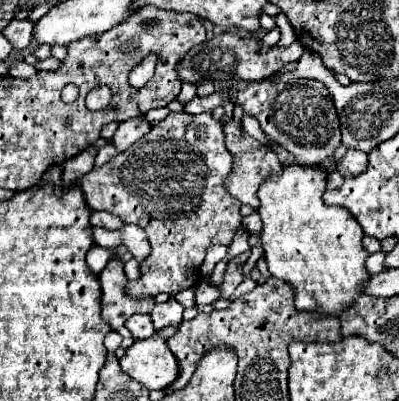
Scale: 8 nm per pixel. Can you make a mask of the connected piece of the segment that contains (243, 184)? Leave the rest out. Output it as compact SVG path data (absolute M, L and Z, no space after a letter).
M231 120L227 126L225 126L225 144L229 148L229 152L237 158L235 164L233 164L233 172L229 174L229 178L225 180L225 186L229 190L231 196L235 196L241 204L247 204L251 206L253 210L259 208L259 198L257 198L257 190L259 186L271 178L271 176L279 176L281 174L281 162L277 158L277 154L269 148L265 148L261 142L257 142L255 138L251 138L243 128L241 124L237 124L235 120Z

